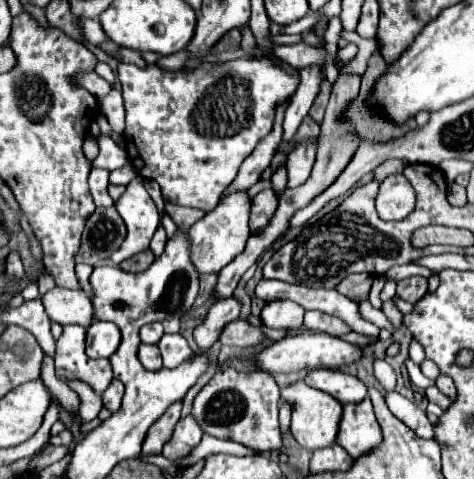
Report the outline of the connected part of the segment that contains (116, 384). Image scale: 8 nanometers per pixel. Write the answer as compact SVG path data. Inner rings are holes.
M113 380L111 386L103 392L103 406L109 412L117 412L121 406L121 398L123 398L123 386L119 380Z

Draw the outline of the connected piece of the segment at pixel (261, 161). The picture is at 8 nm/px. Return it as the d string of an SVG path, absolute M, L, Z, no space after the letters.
M287 104L277 108L277 118L275 118L275 126L271 130L271 134L267 138L263 138L263 142L253 150L253 154L241 164L237 178L233 180L233 184L229 184L225 188L225 194L221 194L221 200L237 190L249 190L261 176L261 172L271 164L273 160L273 152L277 148L277 144L281 142L281 120L283 120L283 110L287 108Z

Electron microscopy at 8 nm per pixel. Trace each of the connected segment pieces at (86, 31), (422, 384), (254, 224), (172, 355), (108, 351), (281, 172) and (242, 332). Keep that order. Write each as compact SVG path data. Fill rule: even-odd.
M80 18L79 24L82 28L84 37L89 43L98 46L105 41L106 35L98 21Z
M408 356L405 361L405 366L408 372L409 379L412 384L422 390L426 390L428 387L435 385L435 382L425 377L418 365L416 365Z
M261 190L253 200L251 200L251 216L249 216L249 228L251 234L257 230L263 230L273 218L277 210L277 196L271 190Z
M165 334L161 342L157 342L157 346L161 350L165 368L177 368L193 354L193 350L189 348L187 340L181 334Z
M95 320L87 328L85 342L87 342L87 356L89 358L109 358L121 342L121 332L113 322Z
M279 166L273 176L271 176L271 182L273 182L273 188L277 192L281 192L285 186L287 186L287 168L285 166Z
M235 320L223 328L219 340L229 346L249 348L249 346L259 346L263 340L267 340L267 336L259 326L251 326L245 320Z

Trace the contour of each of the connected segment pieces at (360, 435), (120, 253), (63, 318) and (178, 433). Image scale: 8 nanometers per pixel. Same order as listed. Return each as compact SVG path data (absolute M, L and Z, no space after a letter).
M365 398L359 404L345 404L343 416L337 432L337 444L349 452L349 456L359 458L373 450L381 442L381 428L373 414L371 400Z
M141 176L131 180L123 196L115 202L115 208L127 226L125 244L121 244L121 248L111 254L111 260L115 264L121 264L133 254L149 248L149 242L159 226L159 212L145 190Z
M55 286L45 296L41 296L41 302L51 322L57 322L61 326L79 324L85 328L91 324L93 306L83 290L69 290Z
M188 415L176 424L175 430L171 434L171 440L163 448L163 456L169 460L187 456L191 452L191 448L201 441L202 435L203 432L198 423L192 415Z

